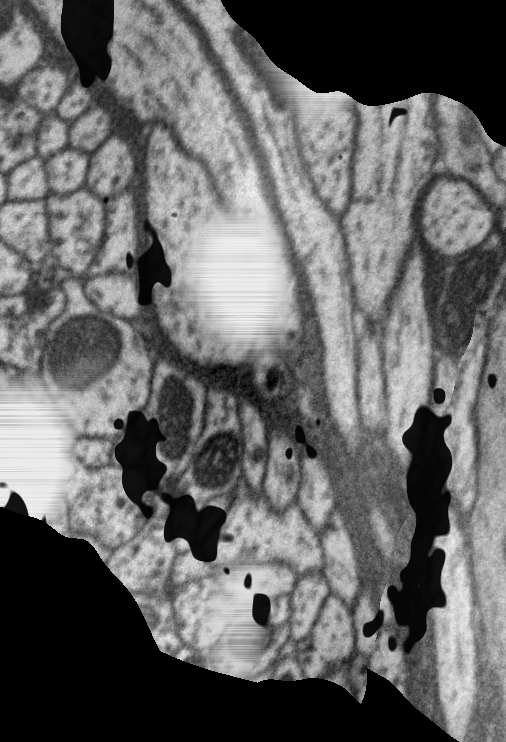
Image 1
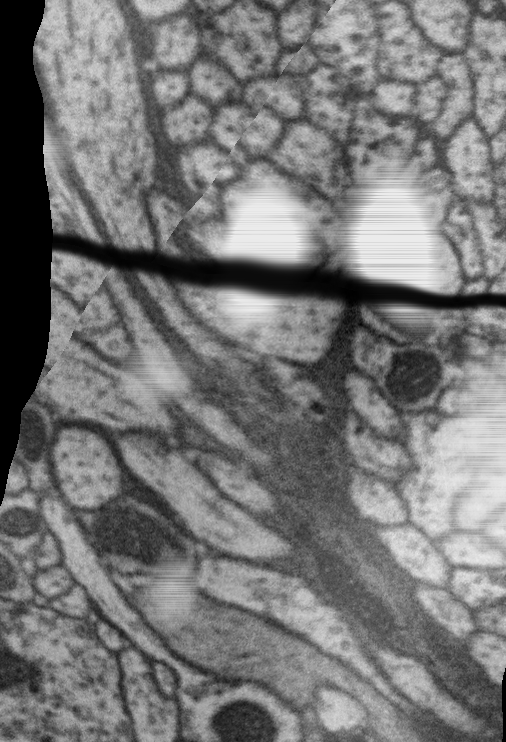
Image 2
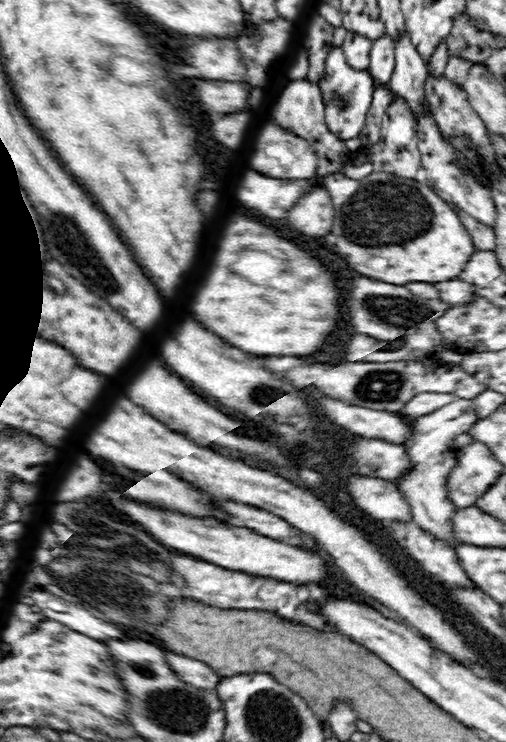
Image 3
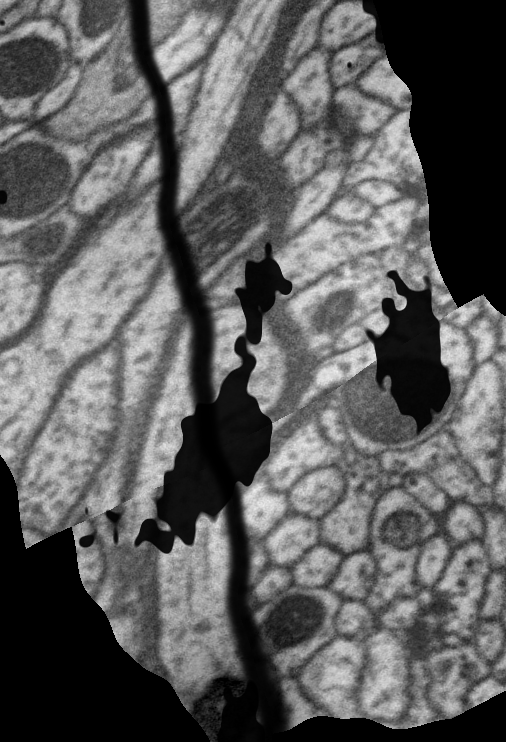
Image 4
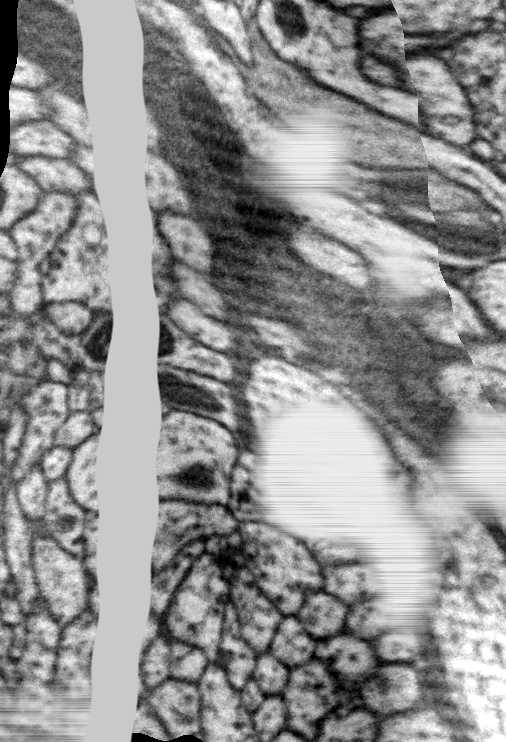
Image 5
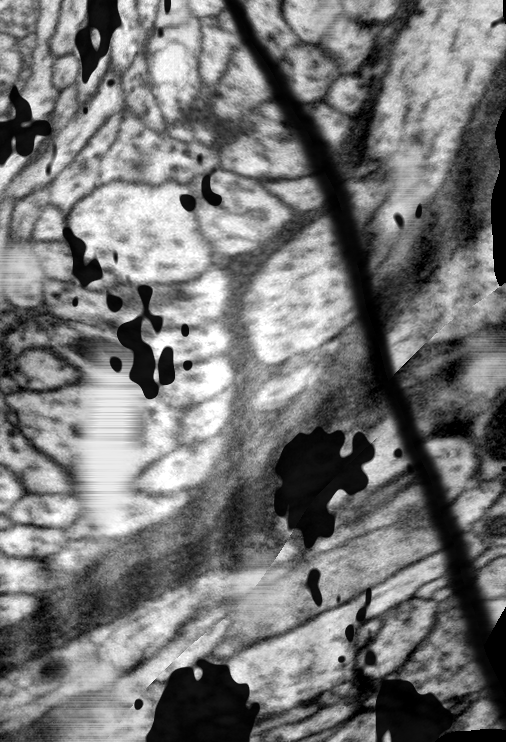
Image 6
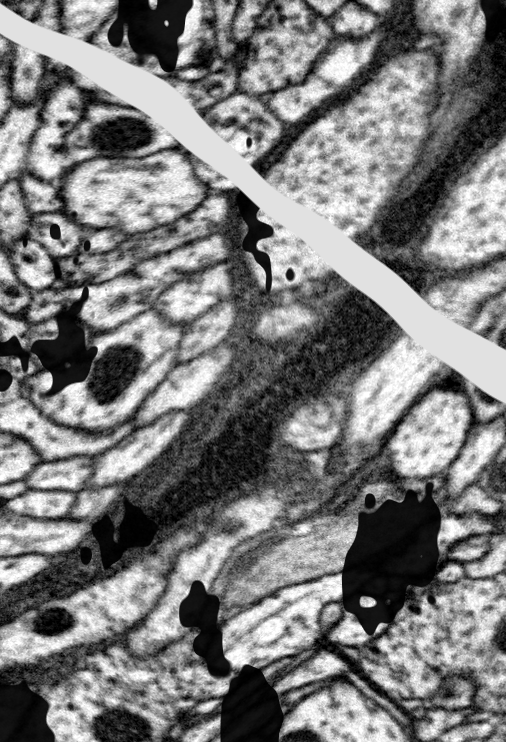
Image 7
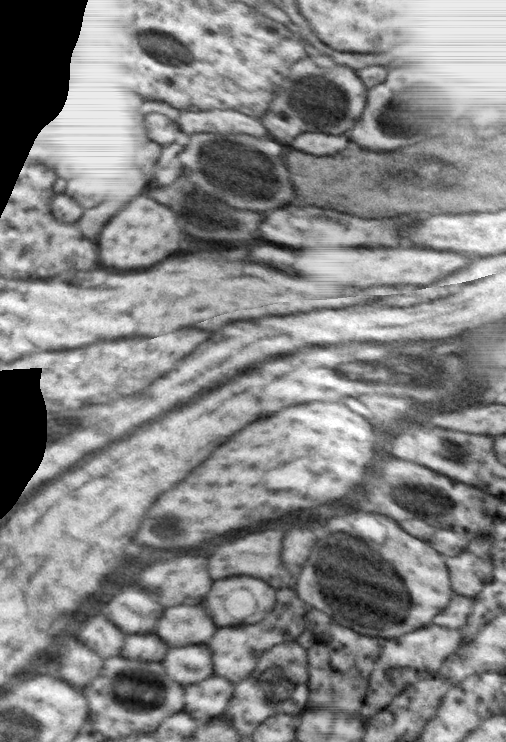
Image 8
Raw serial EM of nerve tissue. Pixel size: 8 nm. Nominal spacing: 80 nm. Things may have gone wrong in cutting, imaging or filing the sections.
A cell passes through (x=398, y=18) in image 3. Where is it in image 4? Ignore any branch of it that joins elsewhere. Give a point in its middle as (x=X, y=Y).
(x=495, y=584)

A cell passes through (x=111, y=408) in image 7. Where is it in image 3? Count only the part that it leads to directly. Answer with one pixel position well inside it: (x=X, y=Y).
(x=432, y=457)

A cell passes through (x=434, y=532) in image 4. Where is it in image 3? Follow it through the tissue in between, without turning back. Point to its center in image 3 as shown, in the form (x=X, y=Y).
(x=347, y=96)

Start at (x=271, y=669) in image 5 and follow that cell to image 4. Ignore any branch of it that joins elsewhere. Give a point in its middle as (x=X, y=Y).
(x=355, y=573)

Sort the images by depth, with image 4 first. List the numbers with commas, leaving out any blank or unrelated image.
4, 8, 3, 1, 2, 5, 6, 7

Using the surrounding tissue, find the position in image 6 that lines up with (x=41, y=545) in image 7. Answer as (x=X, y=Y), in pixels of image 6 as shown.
(x=39, y=584)

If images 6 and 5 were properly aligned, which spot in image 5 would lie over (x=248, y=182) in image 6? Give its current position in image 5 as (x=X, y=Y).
(x=258, y=516)

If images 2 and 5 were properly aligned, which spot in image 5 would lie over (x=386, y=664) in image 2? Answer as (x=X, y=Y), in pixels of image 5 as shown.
(x=192, y=62)

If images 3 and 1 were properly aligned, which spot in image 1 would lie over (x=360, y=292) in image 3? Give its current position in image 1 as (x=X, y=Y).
(x=171, y=378)

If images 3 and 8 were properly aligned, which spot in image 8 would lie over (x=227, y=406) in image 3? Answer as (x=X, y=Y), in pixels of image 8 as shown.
(x=317, y=350)

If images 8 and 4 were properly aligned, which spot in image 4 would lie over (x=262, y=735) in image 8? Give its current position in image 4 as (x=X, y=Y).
(x=431, y=570)

